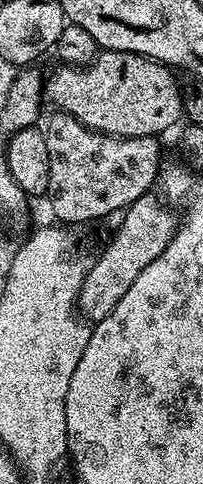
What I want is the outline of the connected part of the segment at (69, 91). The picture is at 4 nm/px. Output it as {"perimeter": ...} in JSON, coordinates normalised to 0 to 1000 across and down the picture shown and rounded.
{"perimeter":[[[517,101],[488,103],[448,130],[419,134],[286,134],[251,155],[232,153],[217,163],[217,196],[232,207],[246,205],[271,213],[271,223],[300,225],[320,236],[374,242],[374,250],[394,250],[419,262],[443,262],[463,271],[507,271],[522,279],[576,279],[591,287],[626,287],[631,283],[729,283],[734,279],[778,283],[793,281],[793,271],[818,271],[882,244],[901,244],[906,231],[897,227],[897,190],[901,182],[877,180],[882,157],[862,153],[842,140],[823,138],[813,130],[783,130],[773,122],[739,122],[719,114],[690,110],[631,110],[626,105],[532,105]]]}

